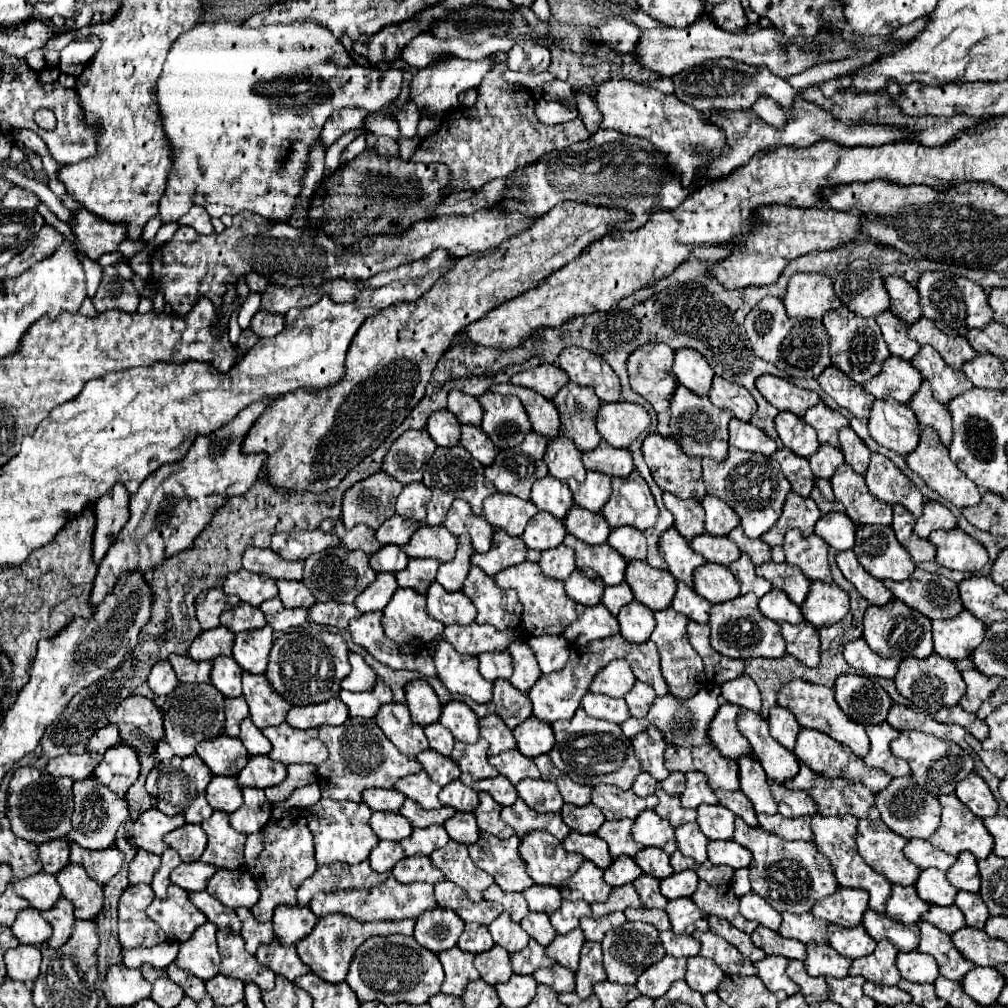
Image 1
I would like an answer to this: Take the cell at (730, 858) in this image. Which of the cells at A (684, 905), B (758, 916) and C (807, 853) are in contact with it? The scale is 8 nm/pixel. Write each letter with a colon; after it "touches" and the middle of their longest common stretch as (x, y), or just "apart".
A: apart
B: apart
C: touches (746, 848)

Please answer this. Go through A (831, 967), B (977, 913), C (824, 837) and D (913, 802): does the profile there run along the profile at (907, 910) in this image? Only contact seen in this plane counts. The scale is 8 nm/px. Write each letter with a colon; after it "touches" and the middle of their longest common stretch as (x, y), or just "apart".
A: apart
B: apart
C: touches (887, 898)
D: apart

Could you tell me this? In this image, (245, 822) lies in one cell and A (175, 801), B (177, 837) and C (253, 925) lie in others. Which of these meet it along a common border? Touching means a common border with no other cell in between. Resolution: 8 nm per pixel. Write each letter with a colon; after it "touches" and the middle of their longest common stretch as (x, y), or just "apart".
A: apart
B: apart
C: apart

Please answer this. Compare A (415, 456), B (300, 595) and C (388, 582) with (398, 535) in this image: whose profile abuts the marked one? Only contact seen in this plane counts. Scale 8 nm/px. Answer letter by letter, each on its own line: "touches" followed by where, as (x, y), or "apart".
A: apart
B: apart
C: apart

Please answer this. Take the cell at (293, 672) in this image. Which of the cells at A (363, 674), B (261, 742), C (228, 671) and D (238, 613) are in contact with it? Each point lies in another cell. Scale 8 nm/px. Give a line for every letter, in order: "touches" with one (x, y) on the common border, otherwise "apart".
A: touches (349, 671)
B: apart
C: apart
D: apart

